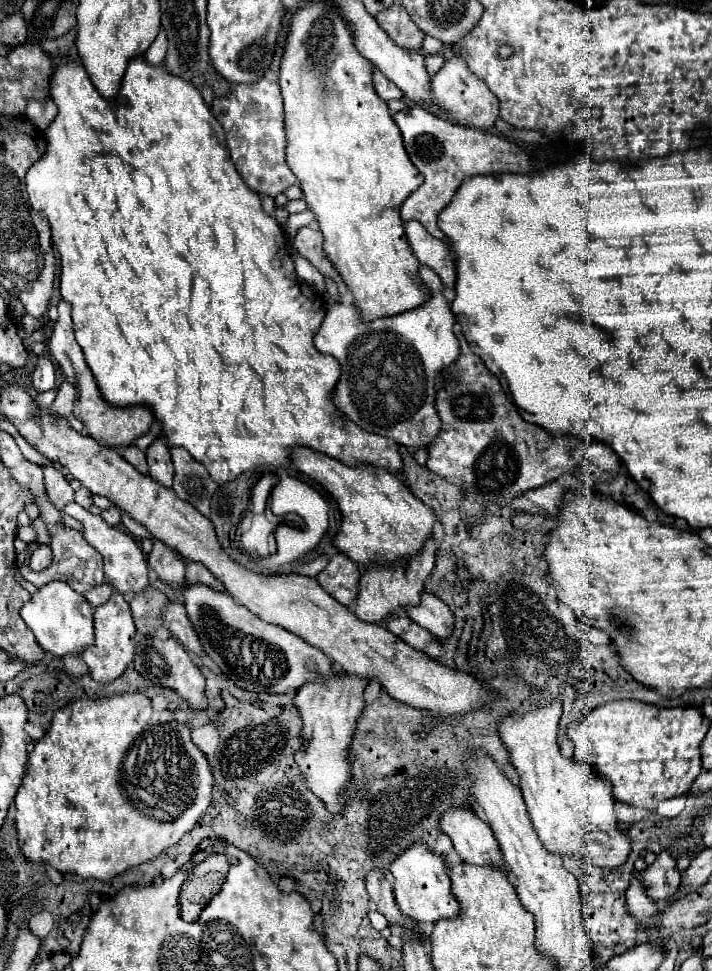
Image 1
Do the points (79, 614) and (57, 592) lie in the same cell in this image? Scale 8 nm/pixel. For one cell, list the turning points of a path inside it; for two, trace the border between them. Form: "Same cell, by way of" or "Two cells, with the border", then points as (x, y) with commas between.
Same cell, by way of (66, 607)

